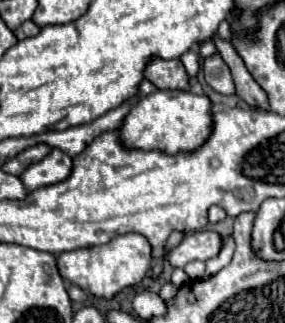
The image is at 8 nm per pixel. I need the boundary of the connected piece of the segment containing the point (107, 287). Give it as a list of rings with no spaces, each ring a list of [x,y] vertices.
[[[127,233],[111,239],[105,245],[65,251],[57,259],[57,267],[63,279],[69,279],[71,283],[79,285],[83,291],[101,299],[111,299],[123,289],[143,281],[143,277],[151,269],[151,245],[147,239],[143,239],[143,235]]]

